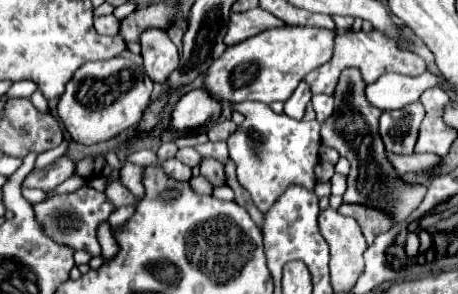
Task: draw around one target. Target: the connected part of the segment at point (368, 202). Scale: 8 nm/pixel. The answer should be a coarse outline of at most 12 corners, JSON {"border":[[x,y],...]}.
{"border":[[343,70],[323,144],[351,162],[345,202],[397,224],[427,186],[409,184],[385,156],[381,112],[359,70]]}

